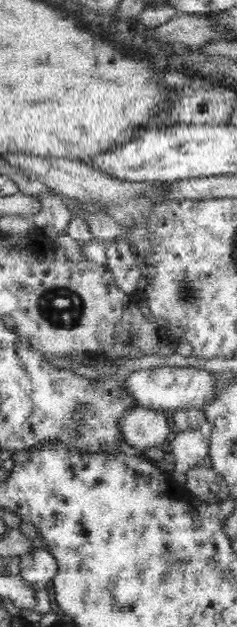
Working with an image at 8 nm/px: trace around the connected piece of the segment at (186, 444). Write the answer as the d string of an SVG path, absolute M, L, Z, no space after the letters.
M198 428L178 432L171 446L170 459L175 465L172 475L179 483L184 482L185 472L190 467L200 466L200 462L209 456L208 442Z

